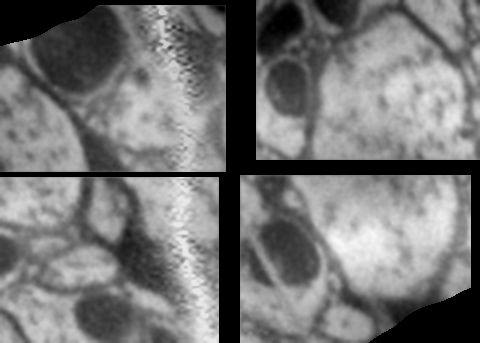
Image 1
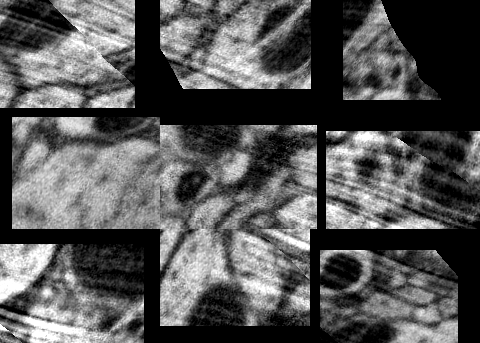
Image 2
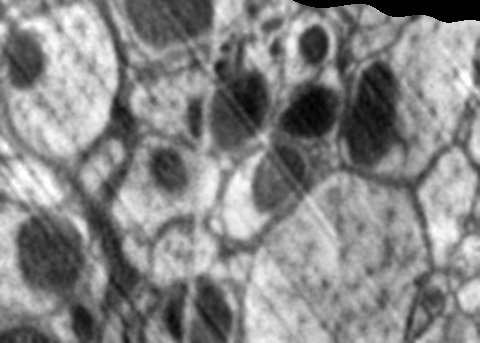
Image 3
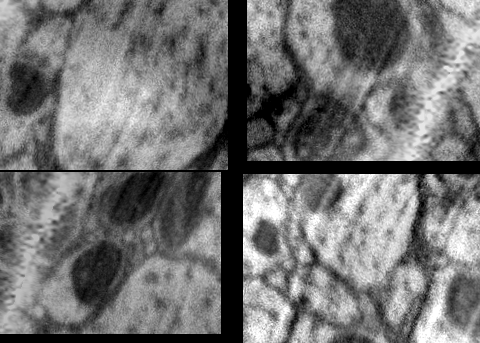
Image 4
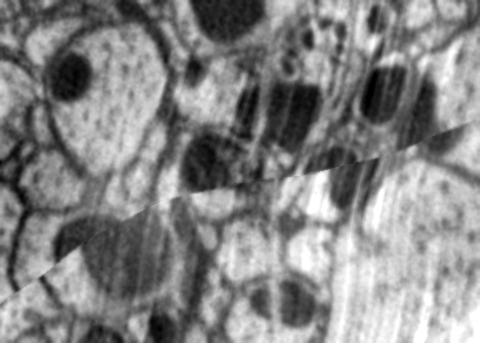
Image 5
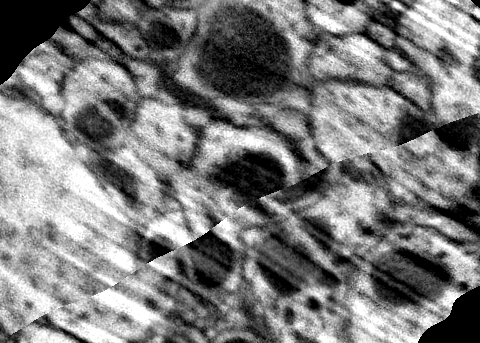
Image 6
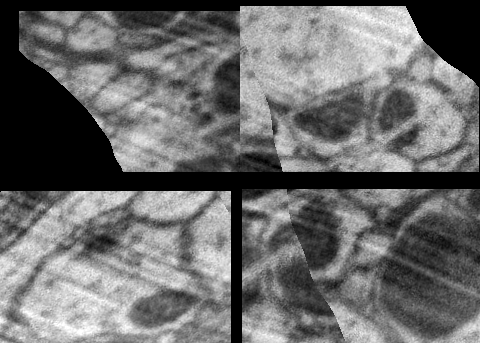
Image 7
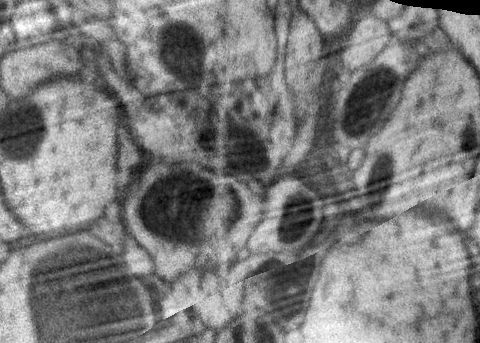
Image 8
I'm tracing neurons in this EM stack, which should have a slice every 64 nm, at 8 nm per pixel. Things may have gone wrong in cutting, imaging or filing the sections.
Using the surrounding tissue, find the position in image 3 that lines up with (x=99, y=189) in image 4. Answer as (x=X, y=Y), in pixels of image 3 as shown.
(x=289, y=91)

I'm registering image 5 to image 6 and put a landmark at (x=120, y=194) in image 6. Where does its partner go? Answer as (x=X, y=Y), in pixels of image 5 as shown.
(x=327, y=259)

